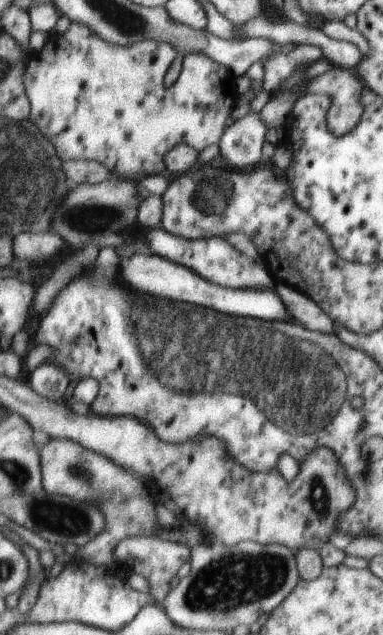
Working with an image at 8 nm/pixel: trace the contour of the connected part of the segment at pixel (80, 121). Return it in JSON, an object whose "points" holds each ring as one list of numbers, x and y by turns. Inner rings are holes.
{"points":[[72,23,70,29,63,34,52,31,48,40,40,53,33,53,27,74,26,85,27,94,31,97,31,116,29,120,35,122,39,126,39,130,43,131,43,134,47,138,51,138,51,142,54,142,55,148,58,150,58,154,62,155,62,159,65,160,81,160,87,159,90,161,97,161,101,164,105,164,112,173,126,174,133,176,143,176,147,173,157,174,163,172,163,170,169,169,167,166,167,154,174,148,177,148,180,144,189,144,197,150,207,150,209,146,213,144,219,144,222,141,223,135,226,133,227,122,233,114,233,110,237,106,237,100,235,100,235,82,231,80,231,69,217,60,213,60,211,56,207,54,189,54,183,61,183,68,180,77,173,83,172,86,167,86,167,74,171,70,171,66,175,64,175,58,179,56,177,48,169,42,159,42,158,40,143,40,139,44,133,44,133,46,119,46,119,44,111,44,107,40,103,40,91,26,87,24,75,24]]}

